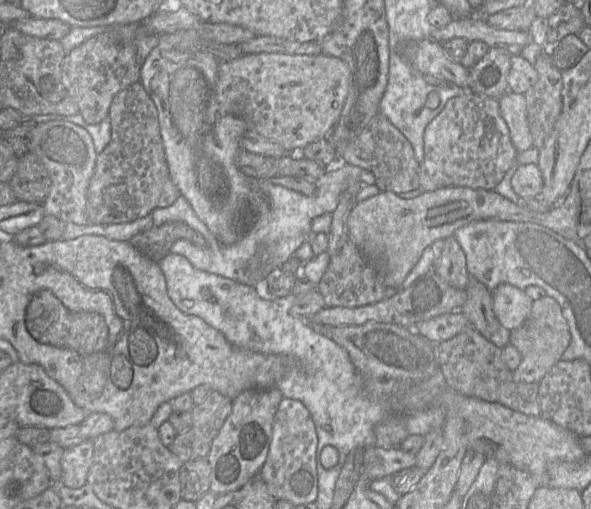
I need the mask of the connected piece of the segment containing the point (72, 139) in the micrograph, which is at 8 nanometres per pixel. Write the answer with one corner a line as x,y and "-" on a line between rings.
62,120
37,123
31,131
28,152
41,160
50,176
50,190
42,204
45,215
53,215
65,223
93,224
88,217
86,202
97,154
89,133

